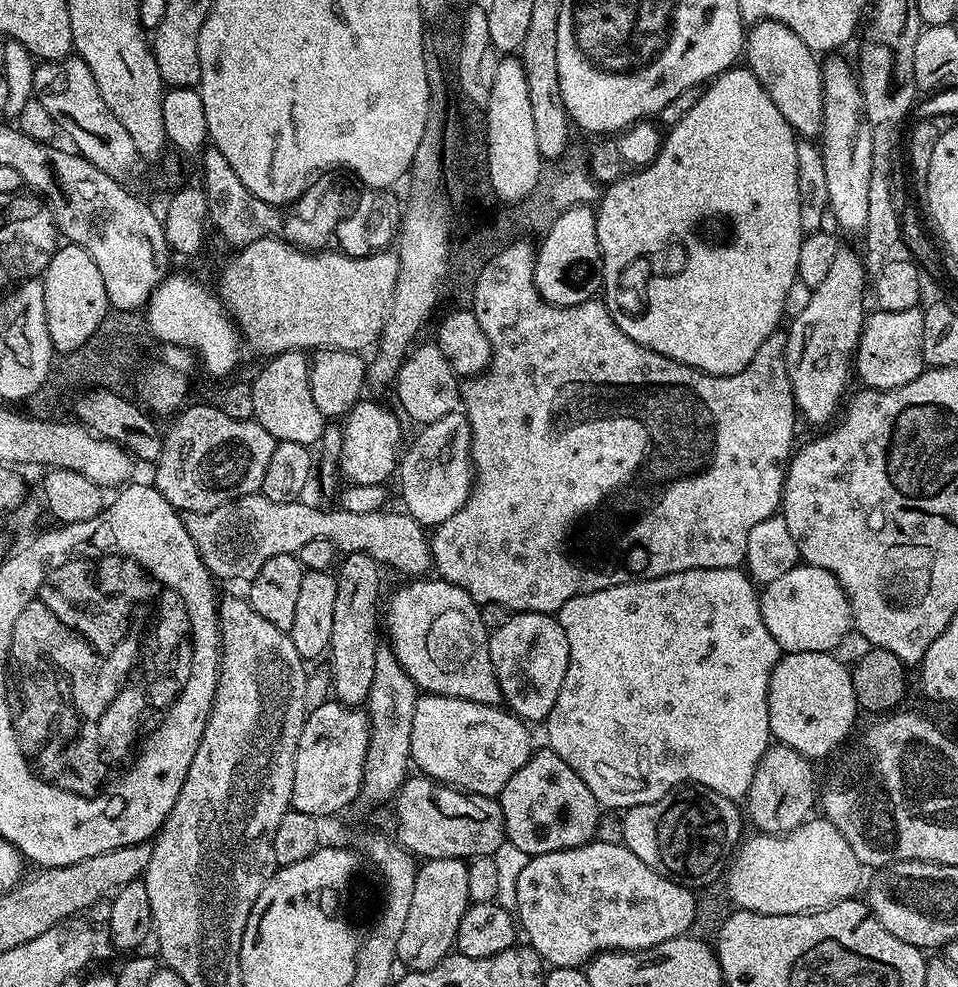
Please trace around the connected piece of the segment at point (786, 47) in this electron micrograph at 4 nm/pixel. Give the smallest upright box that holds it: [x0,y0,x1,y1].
[746,20,822,138]

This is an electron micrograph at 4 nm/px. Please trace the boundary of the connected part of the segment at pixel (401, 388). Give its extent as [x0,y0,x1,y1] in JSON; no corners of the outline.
[394,343,462,426]

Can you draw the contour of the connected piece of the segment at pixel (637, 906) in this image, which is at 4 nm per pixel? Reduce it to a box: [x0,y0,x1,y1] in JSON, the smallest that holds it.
[514,838,697,968]

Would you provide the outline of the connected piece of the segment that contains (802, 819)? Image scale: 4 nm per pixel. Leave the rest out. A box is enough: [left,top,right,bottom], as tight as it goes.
[746,742,818,836]

